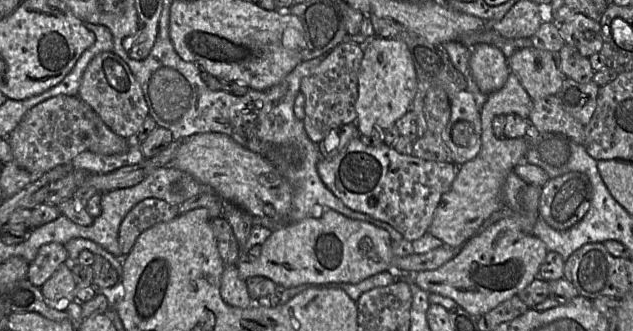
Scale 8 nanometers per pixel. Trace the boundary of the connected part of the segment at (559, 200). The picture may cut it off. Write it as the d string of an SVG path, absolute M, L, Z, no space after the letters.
M572 171L550 178L542 187L539 215L552 228L567 230L587 213L592 184L584 173Z

